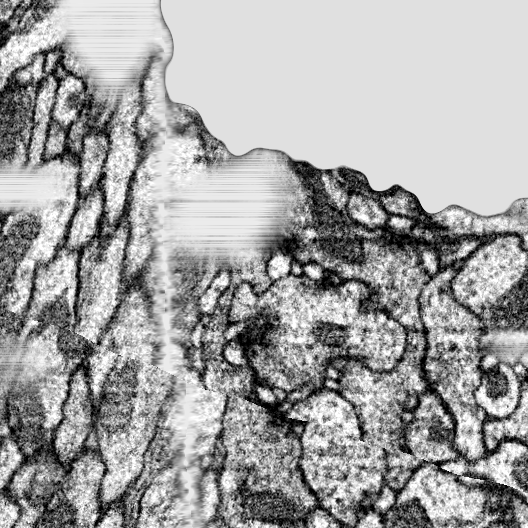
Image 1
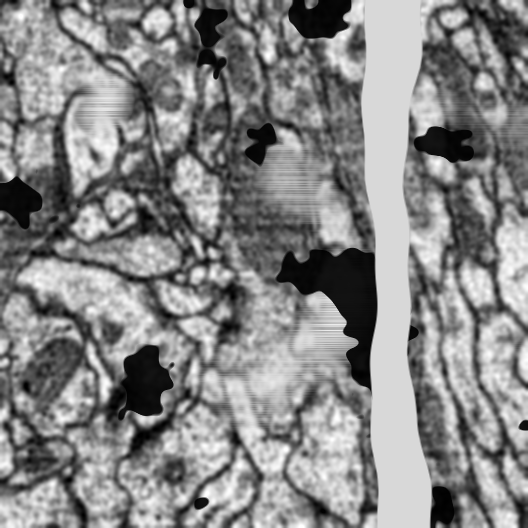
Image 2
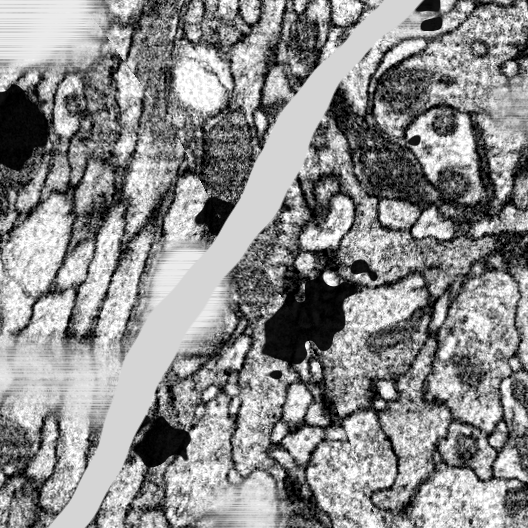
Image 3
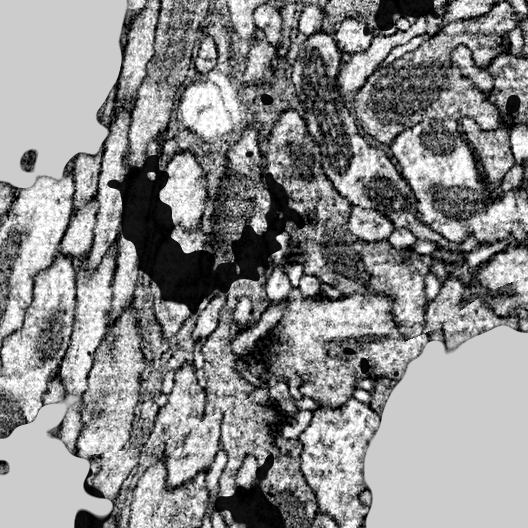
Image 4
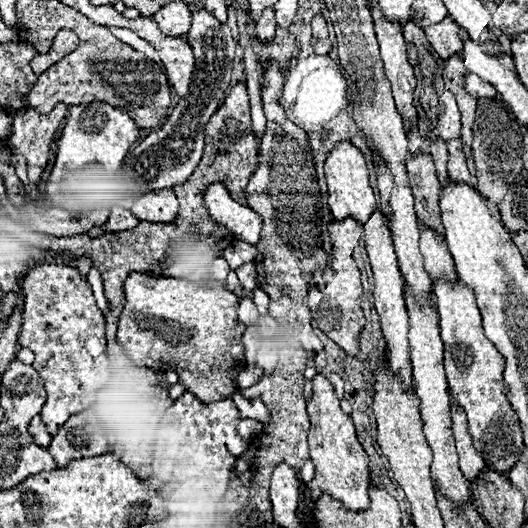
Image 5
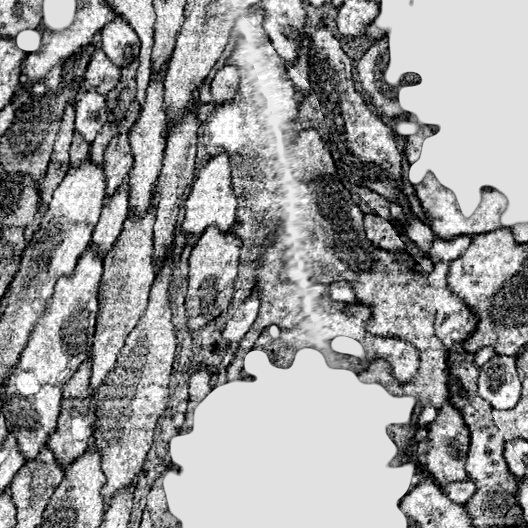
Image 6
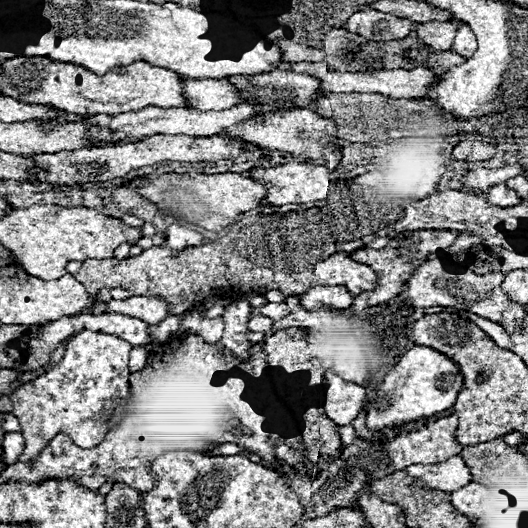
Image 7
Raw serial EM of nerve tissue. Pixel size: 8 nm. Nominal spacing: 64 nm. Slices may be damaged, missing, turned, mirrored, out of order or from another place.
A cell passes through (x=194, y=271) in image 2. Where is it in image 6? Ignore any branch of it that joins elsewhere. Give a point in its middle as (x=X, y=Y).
(x=343, y=293)

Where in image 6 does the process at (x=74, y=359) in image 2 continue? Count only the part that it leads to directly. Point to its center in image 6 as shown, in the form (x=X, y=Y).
(x=494, y=508)

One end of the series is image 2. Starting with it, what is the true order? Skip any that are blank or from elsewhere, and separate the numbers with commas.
2, 7, 3, 5, 4, 1, 6

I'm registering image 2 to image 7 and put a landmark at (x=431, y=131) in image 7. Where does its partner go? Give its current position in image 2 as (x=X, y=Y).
(x=321, y=74)

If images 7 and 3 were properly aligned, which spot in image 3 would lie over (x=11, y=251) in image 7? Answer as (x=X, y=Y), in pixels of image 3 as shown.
(x=200, y=525)

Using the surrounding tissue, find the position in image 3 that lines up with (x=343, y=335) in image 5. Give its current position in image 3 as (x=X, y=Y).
(x=201, y=349)

